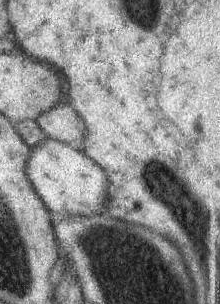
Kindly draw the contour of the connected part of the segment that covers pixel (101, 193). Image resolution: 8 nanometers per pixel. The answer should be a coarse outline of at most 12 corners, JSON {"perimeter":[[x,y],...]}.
{"perimeter":[[72,145],[30,146],[24,172],[55,216],[106,210],[110,180]]}

